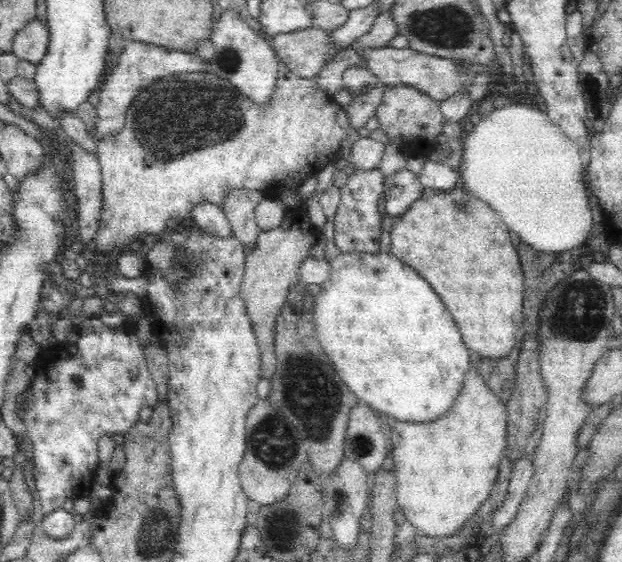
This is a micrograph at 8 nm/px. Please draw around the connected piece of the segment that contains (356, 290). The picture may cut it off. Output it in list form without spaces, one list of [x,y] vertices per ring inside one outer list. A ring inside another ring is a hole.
[[[340,250],[329,258],[332,267],[330,278],[321,286],[320,291],[315,297],[313,323],[322,348],[331,358],[333,368],[338,372],[344,383],[356,394],[356,397],[362,402],[378,409],[378,411],[391,415],[397,420],[410,422],[424,422],[434,420],[454,404],[455,399],[461,392],[464,374],[469,368],[468,348],[462,342],[460,330],[452,318],[452,314],[446,310],[442,298],[436,294],[436,290],[430,286],[428,280],[424,280],[415,268],[412,268],[401,258],[394,256],[390,252],[366,252],[360,250]]]

